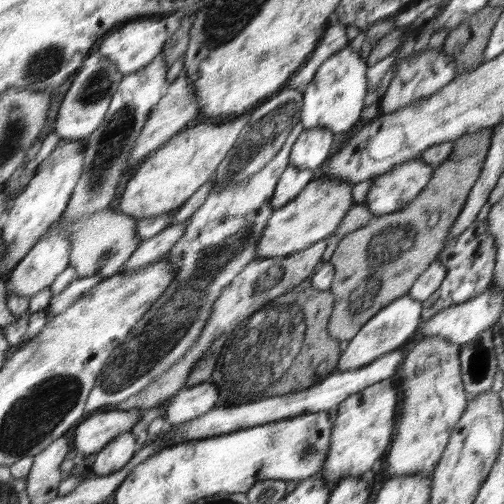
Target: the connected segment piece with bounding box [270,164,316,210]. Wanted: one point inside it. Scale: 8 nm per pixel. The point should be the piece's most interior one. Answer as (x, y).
(293, 180)

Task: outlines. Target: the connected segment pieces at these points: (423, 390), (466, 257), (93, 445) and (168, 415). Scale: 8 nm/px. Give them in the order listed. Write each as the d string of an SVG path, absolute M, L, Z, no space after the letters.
M425 336L412 346L401 362L396 372L400 390L403 391L400 424L387 458L388 472L392 477L414 473L430 477L454 426L467 410L466 394L460 378L460 347L442 337Z
M476 218L476 221L464 230L464 233L444 245L443 252L439 254L438 262L446 267L446 277L436 292L423 301L422 322L440 310L472 300L474 296L482 294L484 290L492 286L496 247L494 239L486 232L486 226L486 219L480 221Z
M112 410L102 413L93 413L76 431L72 431L72 449L75 454L83 457L93 457L116 437L138 428L140 413L137 410Z
M210 381L200 383L192 388L184 387L171 398L166 400L165 424L178 426L193 418L206 414L216 407L218 402L218 390Z

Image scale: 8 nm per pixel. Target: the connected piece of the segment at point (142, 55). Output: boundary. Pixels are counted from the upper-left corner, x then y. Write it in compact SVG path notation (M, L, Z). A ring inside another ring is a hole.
M164 20L131 22L100 43L98 52L108 57L122 75L138 73L159 56L166 42Z

